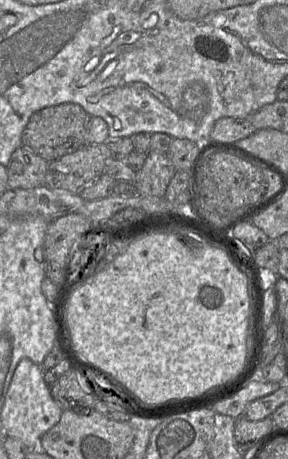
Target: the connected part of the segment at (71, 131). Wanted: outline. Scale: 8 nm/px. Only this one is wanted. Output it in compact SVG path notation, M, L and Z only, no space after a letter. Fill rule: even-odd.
M68 104L64 108L51 107L47 110L37 110L22 133L22 146L47 162L52 162L88 144L90 120L91 116L77 104Z

